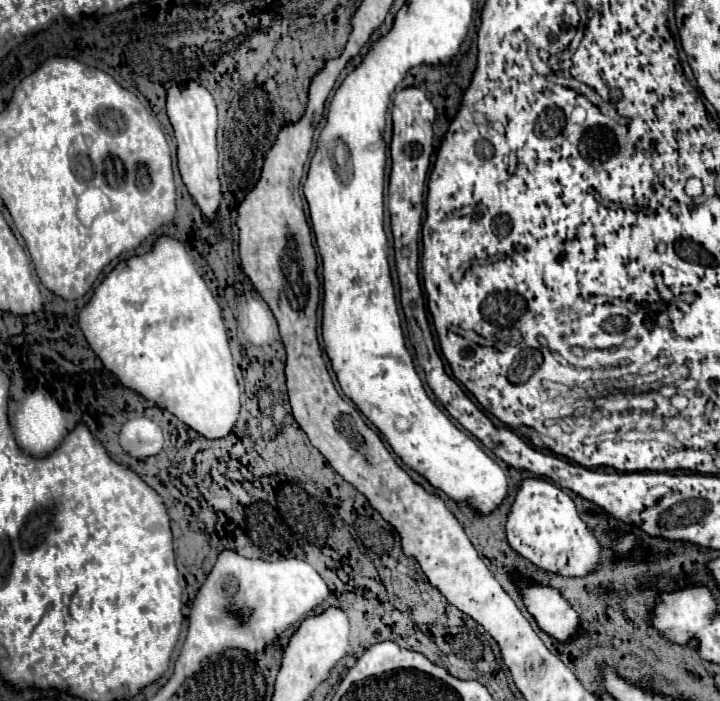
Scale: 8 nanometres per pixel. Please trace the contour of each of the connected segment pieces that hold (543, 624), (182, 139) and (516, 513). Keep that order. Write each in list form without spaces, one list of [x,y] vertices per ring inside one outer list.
[[[519,582],[519,588],[527,610],[533,614],[541,630],[545,630],[547,634],[561,642],[577,636],[579,632],[577,612],[567,604],[567,600],[561,598],[561,594],[555,588],[531,582]]]
[[[189,82],[187,86],[171,86],[167,92],[167,114],[175,130],[177,140],[177,158],[179,172],[187,186],[187,192],[199,206],[201,214],[213,222],[219,204],[221,204],[221,184],[219,184],[219,166],[217,166],[217,108],[213,96],[199,86],[197,82]]]
[[[543,478],[523,480],[507,518],[507,540],[515,552],[535,566],[567,578],[589,576],[597,570],[597,558],[601,556],[599,540],[579,518],[569,494]]]

